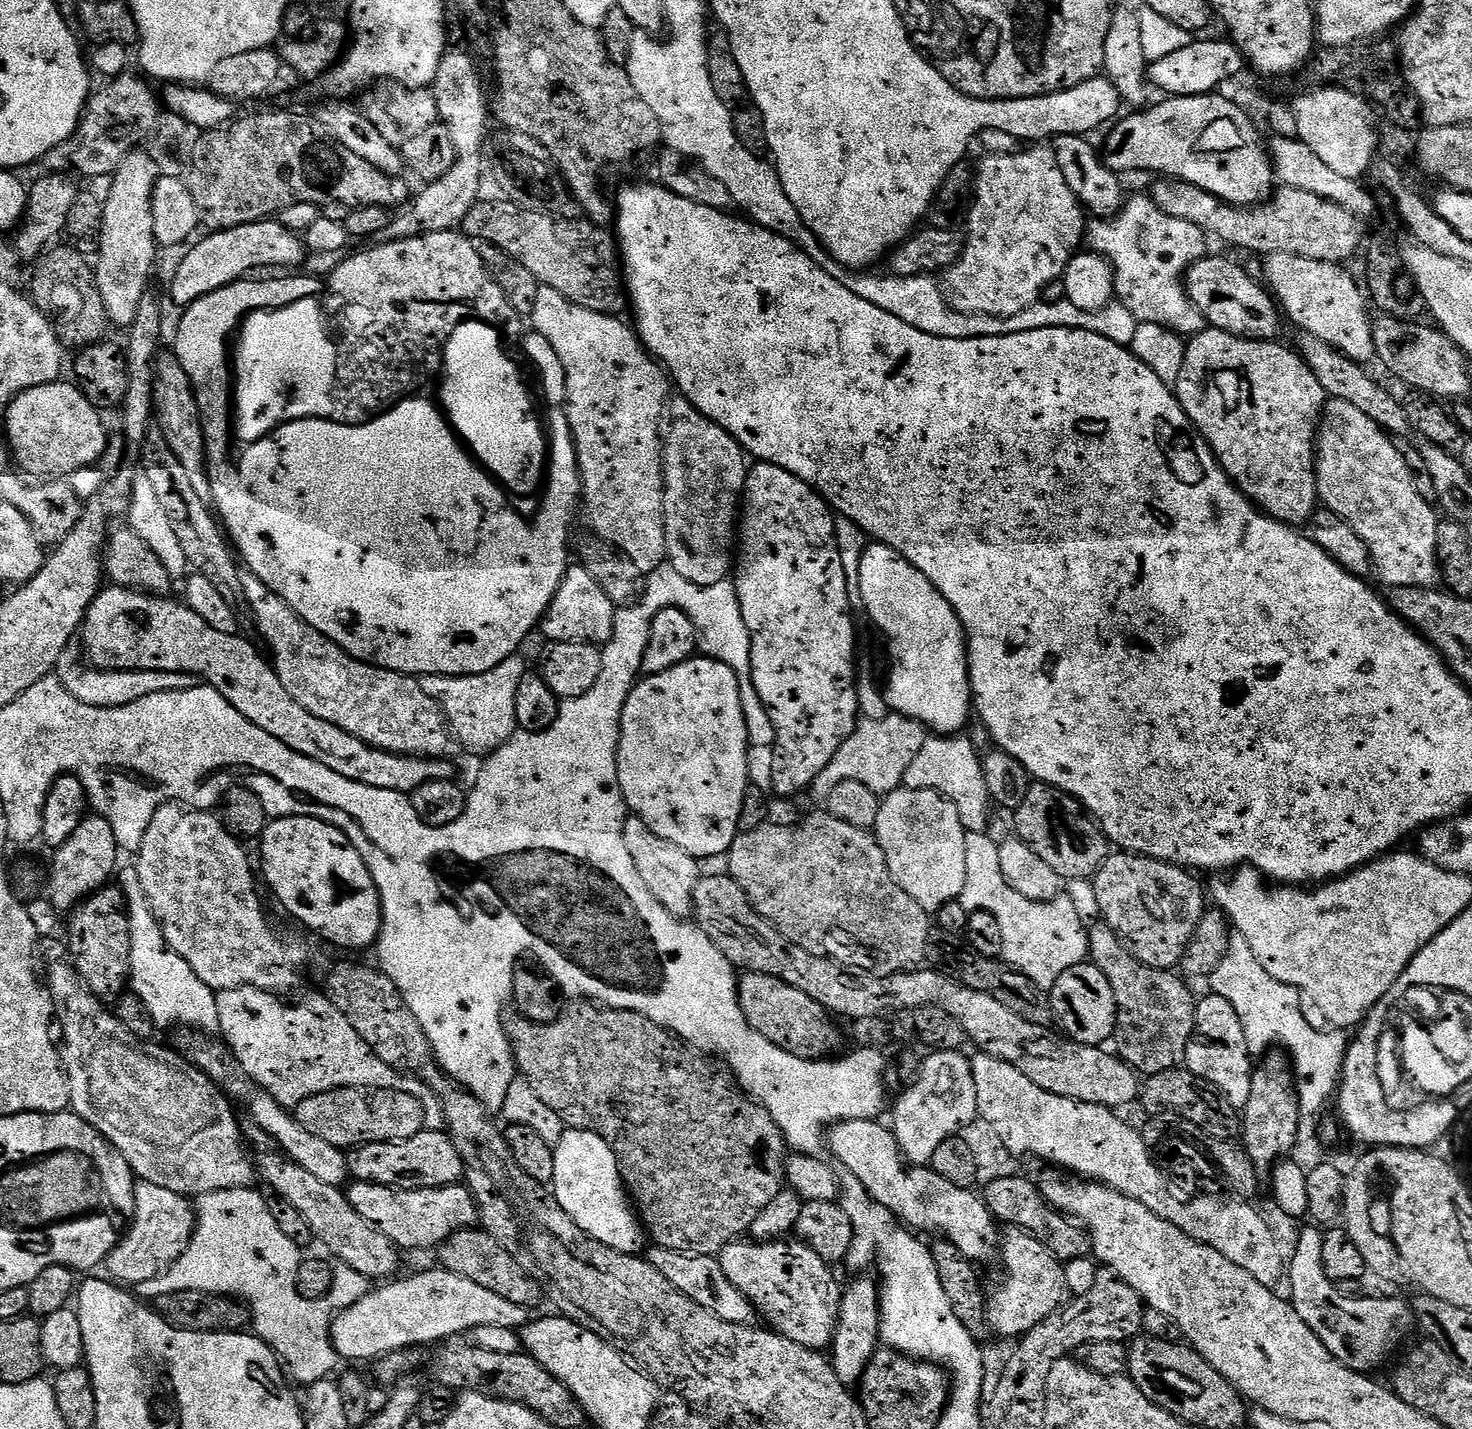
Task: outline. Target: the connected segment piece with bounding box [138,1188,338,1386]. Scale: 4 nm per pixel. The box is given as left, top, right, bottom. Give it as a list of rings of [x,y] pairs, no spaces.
[[[219,1188],[216,1192],[207,1192],[199,1197],[195,1201],[194,1211],[196,1228],[192,1231],[186,1250],[165,1272],[138,1285],[139,1295],[155,1298],[162,1294],[178,1294],[178,1290],[198,1290],[206,1294],[233,1297],[247,1304],[255,1335],[272,1347],[293,1381],[296,1379],[301,1386],[307,1386],[329,1379],[337,1371],[336,1364],[338,1365],[336,1347],[332,1345],[330,1331],[334,1308],[328,1302],[307,1300],[302,1298],[302,1294],[298,1294],[298,1245],[286,1238],[282,1230],[278,1230],[278,1222],[274,1222],[274,1214],[270,1214],[268,1209],[268,1200],[260,1197],[252,1188]]]

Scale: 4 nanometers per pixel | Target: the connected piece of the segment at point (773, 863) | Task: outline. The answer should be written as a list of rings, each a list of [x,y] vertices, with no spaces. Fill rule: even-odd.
[[[826,810],[810,813],[801,824],[772,823],[766,822],[749,832],[740,832],[726,854],[726,861],[728,860],[727,875],[731,876],[734,882],[738,882],[738,886],[742,886],[746,898],[760,917],[769,920],[787,940],[802,946],[802,950],[815,956],[827,956],[828,959],[836,961],[837,964],[843,964],[845,968],[859,970],[865,974],[889,976],[895,972],[915,969],[925,963],[930,943],[930,935],[928,936],[929,913],[925,912],[922,906],[918,906],[918,902],[914,902],[914,898],[910,898],[910,894],[906,894],[906,890],[902,890],[902,886],[898,886],[898,882],[894,882],[894,878],[886,866],[886,858],[882,854],[882,848],[878,846],[875,835],[869,829],[850,826],[850,822],[842,822],[842,818],[834,818]]]

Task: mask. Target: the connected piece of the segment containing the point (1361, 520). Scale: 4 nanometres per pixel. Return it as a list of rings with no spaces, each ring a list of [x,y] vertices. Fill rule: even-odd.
[[[1329,399],[1320,413],[1314,441],[1316,491],[1323,507],[1338,514],[1362,538],[1368,548],[1371,567],[1382,583],[1393,588],[1436,588],[1442,573],[1436,558],[1436,525],[1438,512],[1420,497],[1412,472],[1404,456],[1395,448],[1393,437],[1379,428],[1362,410],[1350,402]]]

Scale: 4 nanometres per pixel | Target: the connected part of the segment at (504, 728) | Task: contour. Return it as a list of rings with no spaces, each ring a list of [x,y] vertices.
[[[517,654],[498,662],[486,674],[473,676],[422,676],[419,677],[422,690],[440,704],[448,727],[459,747],[468,752],[491,754],[507,742],[518,725],[514,714],[514,694],[526,675],[523,655]]]

